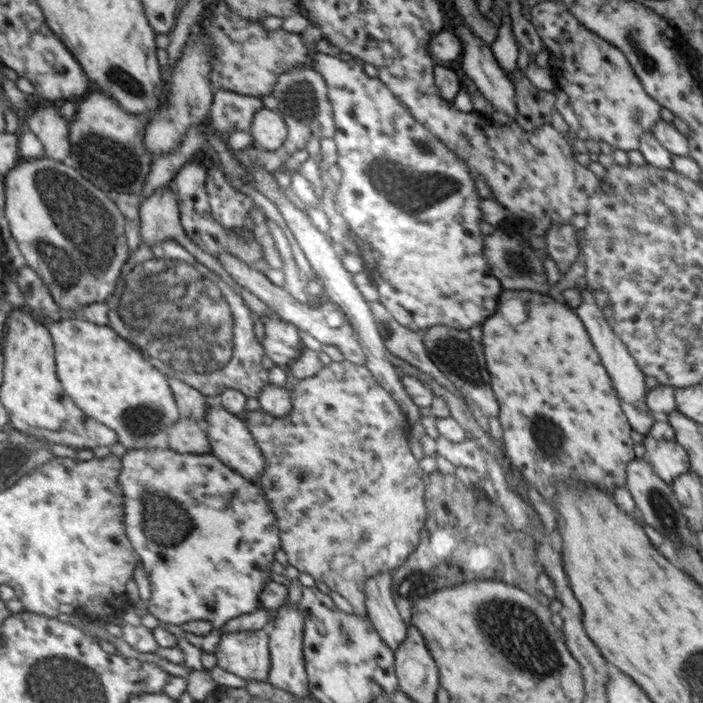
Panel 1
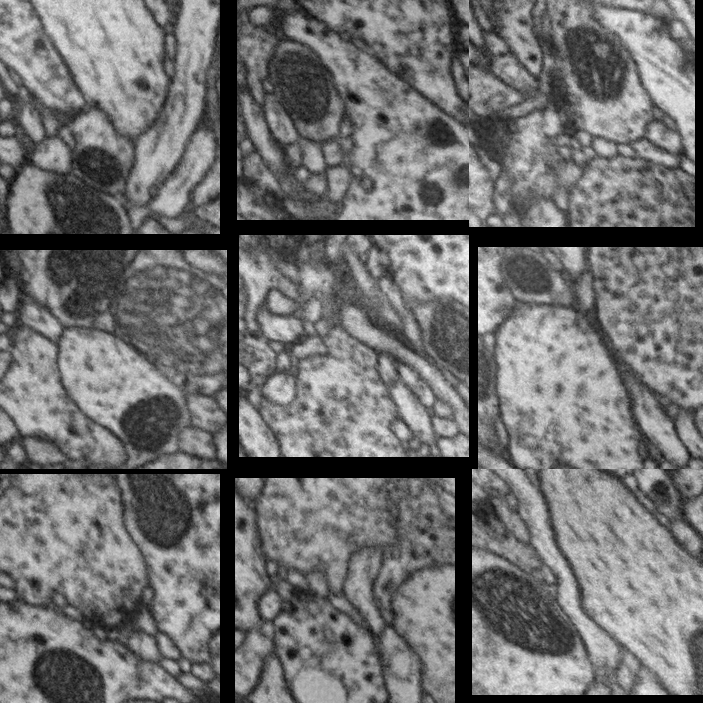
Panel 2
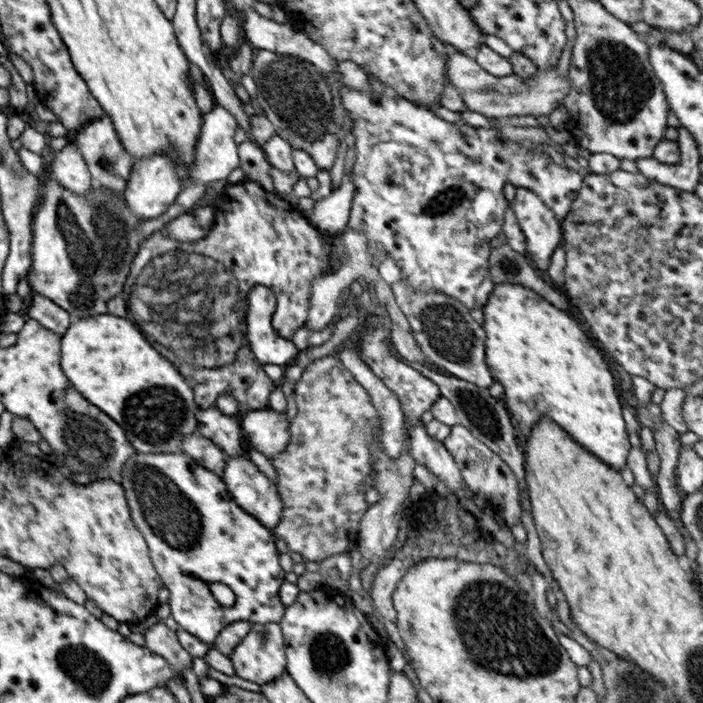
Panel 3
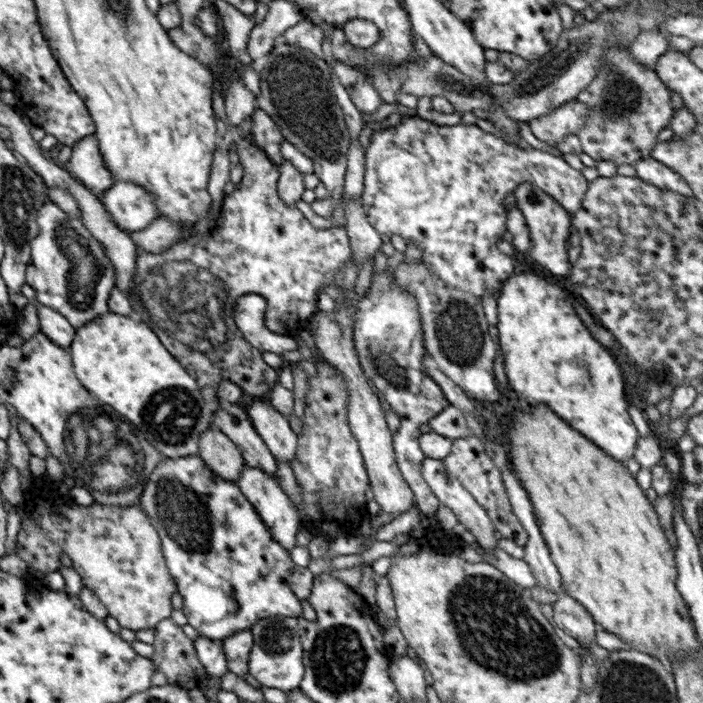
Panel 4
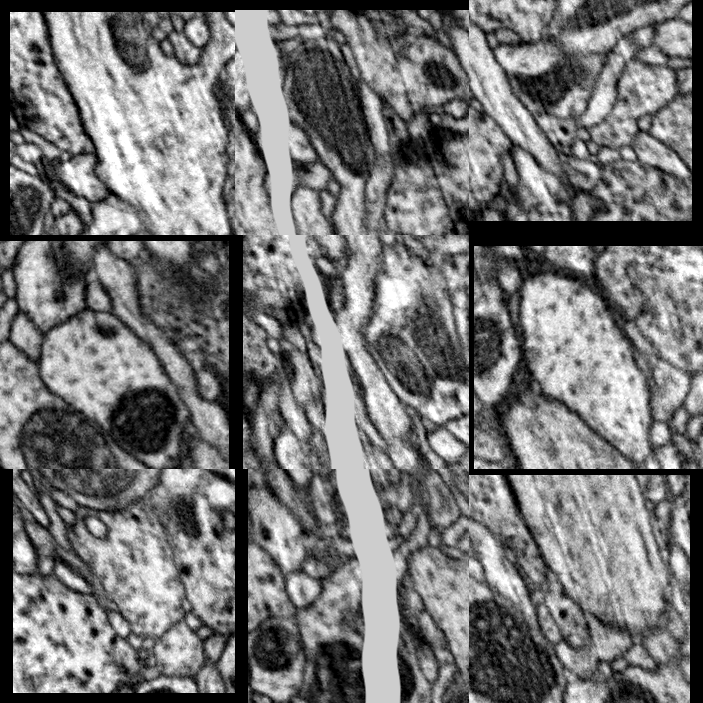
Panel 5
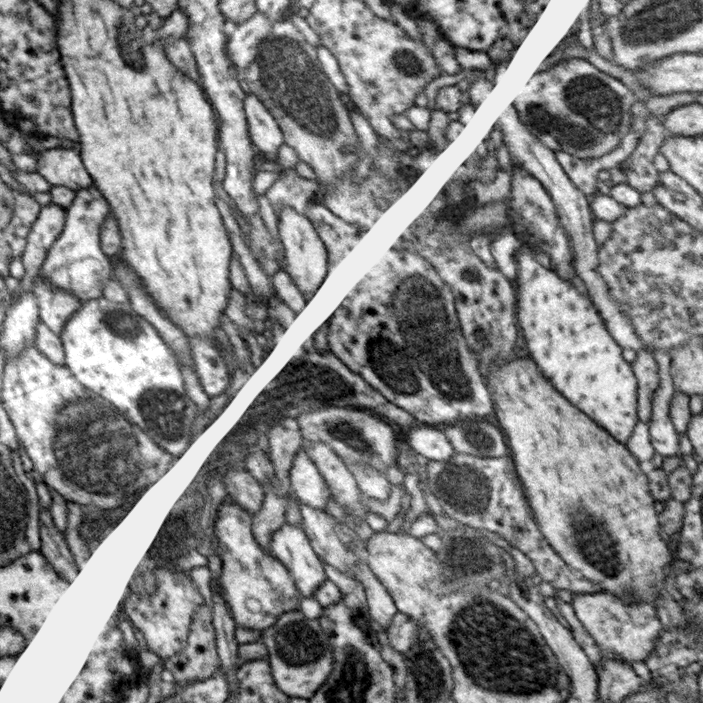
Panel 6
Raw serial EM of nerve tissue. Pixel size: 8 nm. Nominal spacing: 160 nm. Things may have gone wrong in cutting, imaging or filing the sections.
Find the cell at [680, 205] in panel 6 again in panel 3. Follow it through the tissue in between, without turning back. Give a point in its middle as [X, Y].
[684, 176]

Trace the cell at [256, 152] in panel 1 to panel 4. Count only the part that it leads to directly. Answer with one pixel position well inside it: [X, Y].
[296, 91]

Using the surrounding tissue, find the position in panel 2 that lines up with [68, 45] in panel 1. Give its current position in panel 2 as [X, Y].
[73, 52]

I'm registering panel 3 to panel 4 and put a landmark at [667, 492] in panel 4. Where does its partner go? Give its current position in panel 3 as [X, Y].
[662, 488]

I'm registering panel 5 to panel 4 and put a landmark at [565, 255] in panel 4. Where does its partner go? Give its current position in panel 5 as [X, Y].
[587, 256]

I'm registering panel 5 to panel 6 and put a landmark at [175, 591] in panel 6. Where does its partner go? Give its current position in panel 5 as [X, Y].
[159, 577]

